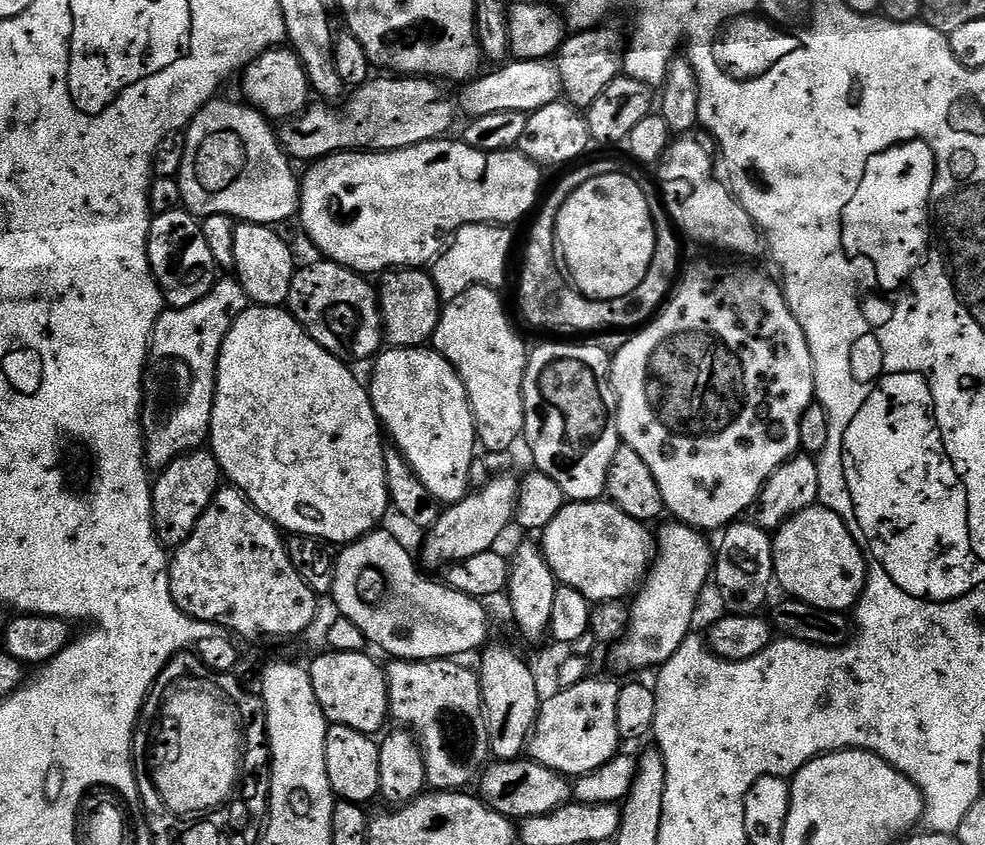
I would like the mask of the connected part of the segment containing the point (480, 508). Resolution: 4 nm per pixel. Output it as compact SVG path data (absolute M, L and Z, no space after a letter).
M496 476L489 484L443 509L432 528L427 529L424 540L424 560L428 564L451 566L474 554L493 551L500 535L513 523L516 515L516 498L520 493L520 480L512 476Z

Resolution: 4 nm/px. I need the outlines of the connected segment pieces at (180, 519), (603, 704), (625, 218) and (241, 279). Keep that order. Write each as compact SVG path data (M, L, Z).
M193 450L170 461L152 484L152 525L165 549L174 550L194 530L222 484L222 473L211 451Z
M585 678L569 688L560 688L552 697L541 703L536 716L536 724L526 749L527 755L542 766L560 773L565 778L575 778L582 774L590 774L590 770L598 770L598 766L606 763L611 756L617 755L616 748L622 743L622 737L616 721L616 707L620 684L612 680L592 680Z
M619 170L601 172L599 176L588 176L579 185L573 187L570 198L558 210L556 219L556 246L559 259L570 277L576 291L590 300L613 300L623 296L632 296L638 282L642 282L650 269L654 256L654 222L650 206L646 206L646 194L642 194L640 180L631 180Z
M247 222L237 223L234 230L234 278L249 301L261 308L279 308L287 301L292 275L298 267L298 261L292 257L291 246L276 232L279 231L275 227Z

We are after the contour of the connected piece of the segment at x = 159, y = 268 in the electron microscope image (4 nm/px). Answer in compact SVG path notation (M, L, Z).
M183 207L152 216L148 231L148 265L168 308L194 306L218 279L214 254L206 243L203 223Z

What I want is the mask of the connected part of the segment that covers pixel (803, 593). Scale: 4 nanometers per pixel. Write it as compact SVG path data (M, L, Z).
M813 506L802 510L798 514L794 514L794 518L790 518L782 527L775 529L772 542L772 571L774 573L775 583L777 585L781 584L788 591L787 595L791 599L800 600L803 604L809 604L821 610L847 613L849 610L855 609L857 600L860 599L861 594L864 592L864 581L868 578L868 563L864 560L864 552L858 546L856 537L848 533L847 522L842 518L838 518L838 514L834 514L834 510L823 506Z

